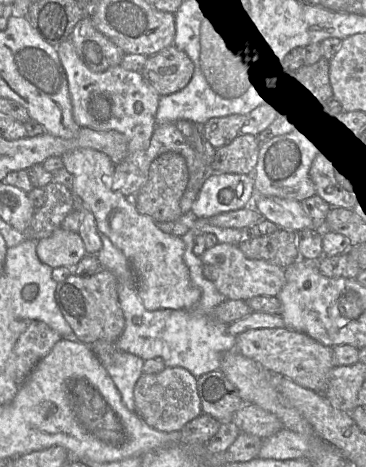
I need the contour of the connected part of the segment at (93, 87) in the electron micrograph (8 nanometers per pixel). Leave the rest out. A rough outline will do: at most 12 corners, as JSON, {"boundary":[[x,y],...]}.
{"boundary":[[57,47],[80,127],[115,130],[144,156],[160,95],[140,71],[91,71]]}

